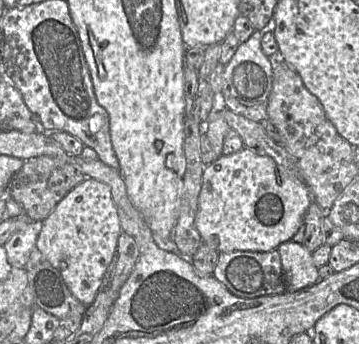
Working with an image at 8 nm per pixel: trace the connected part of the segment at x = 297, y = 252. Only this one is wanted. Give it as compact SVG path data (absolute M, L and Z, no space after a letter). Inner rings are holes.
M291 239L277 247L286 291L295 292L316 283L320 278L312 260L312 252Z

